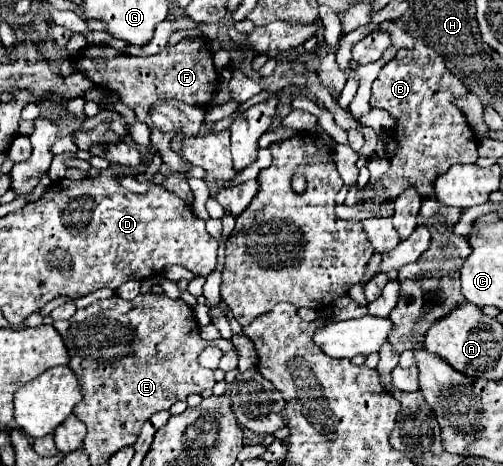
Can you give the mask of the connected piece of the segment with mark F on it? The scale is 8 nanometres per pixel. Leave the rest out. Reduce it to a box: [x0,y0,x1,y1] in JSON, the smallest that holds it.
[74,37,221,121]

